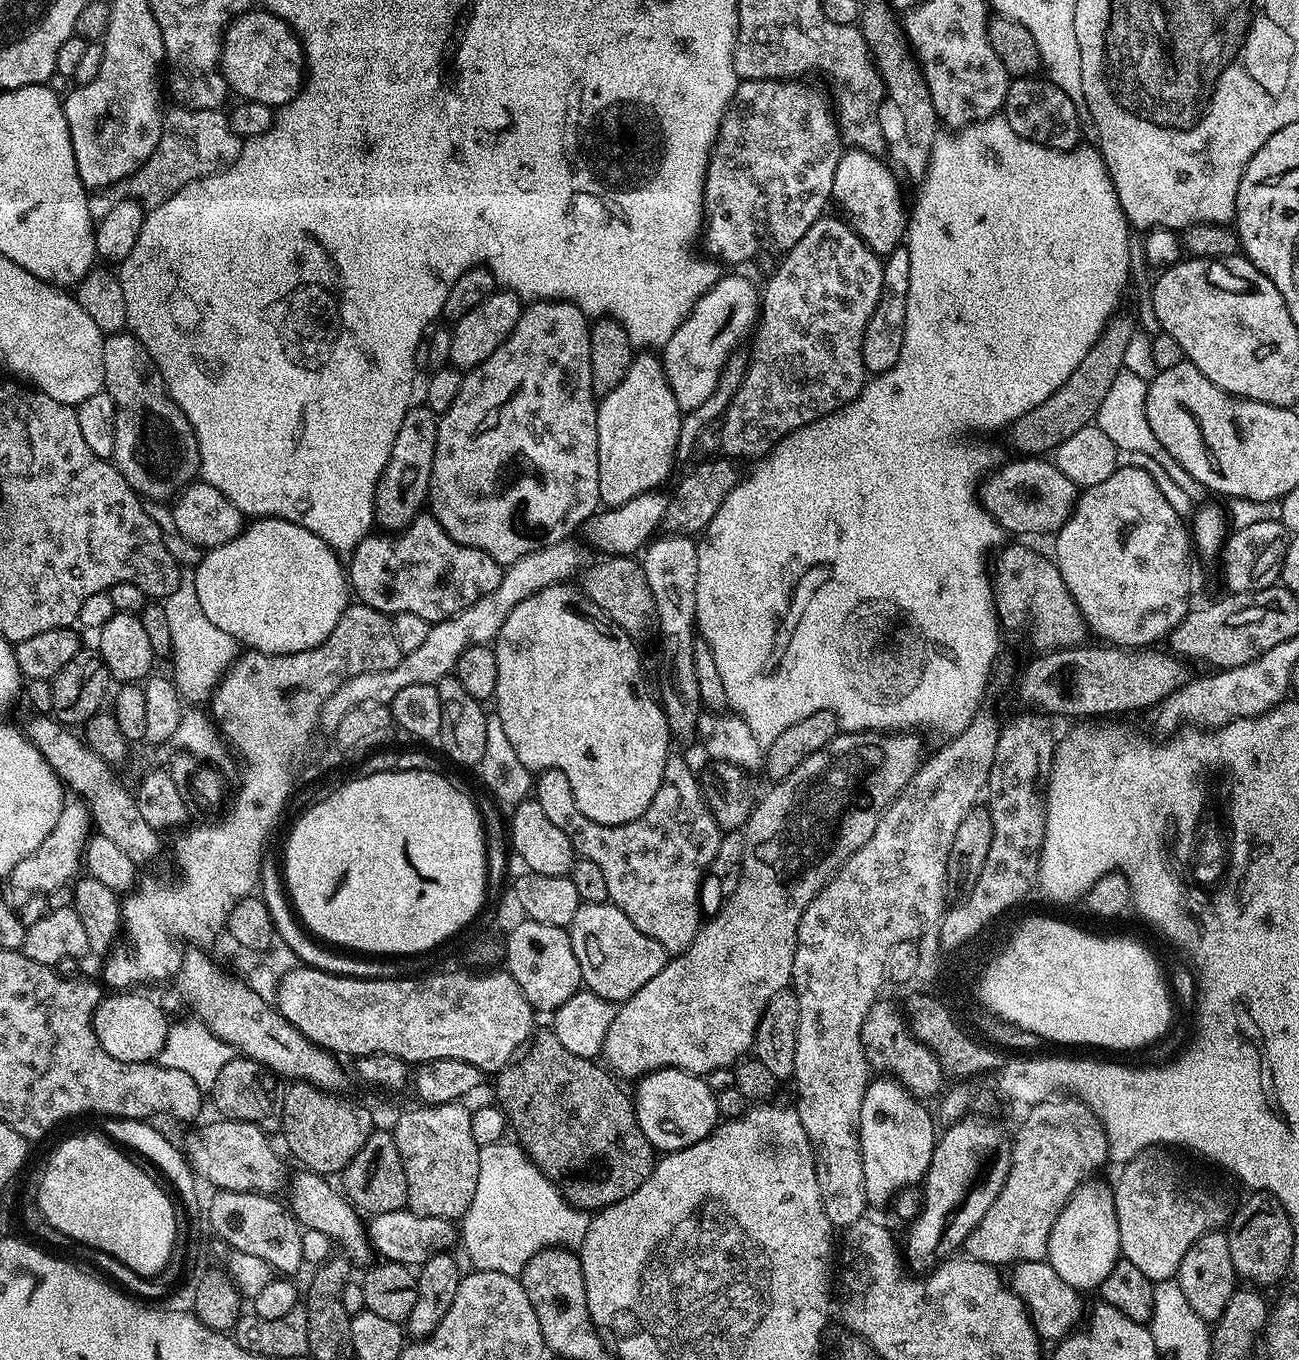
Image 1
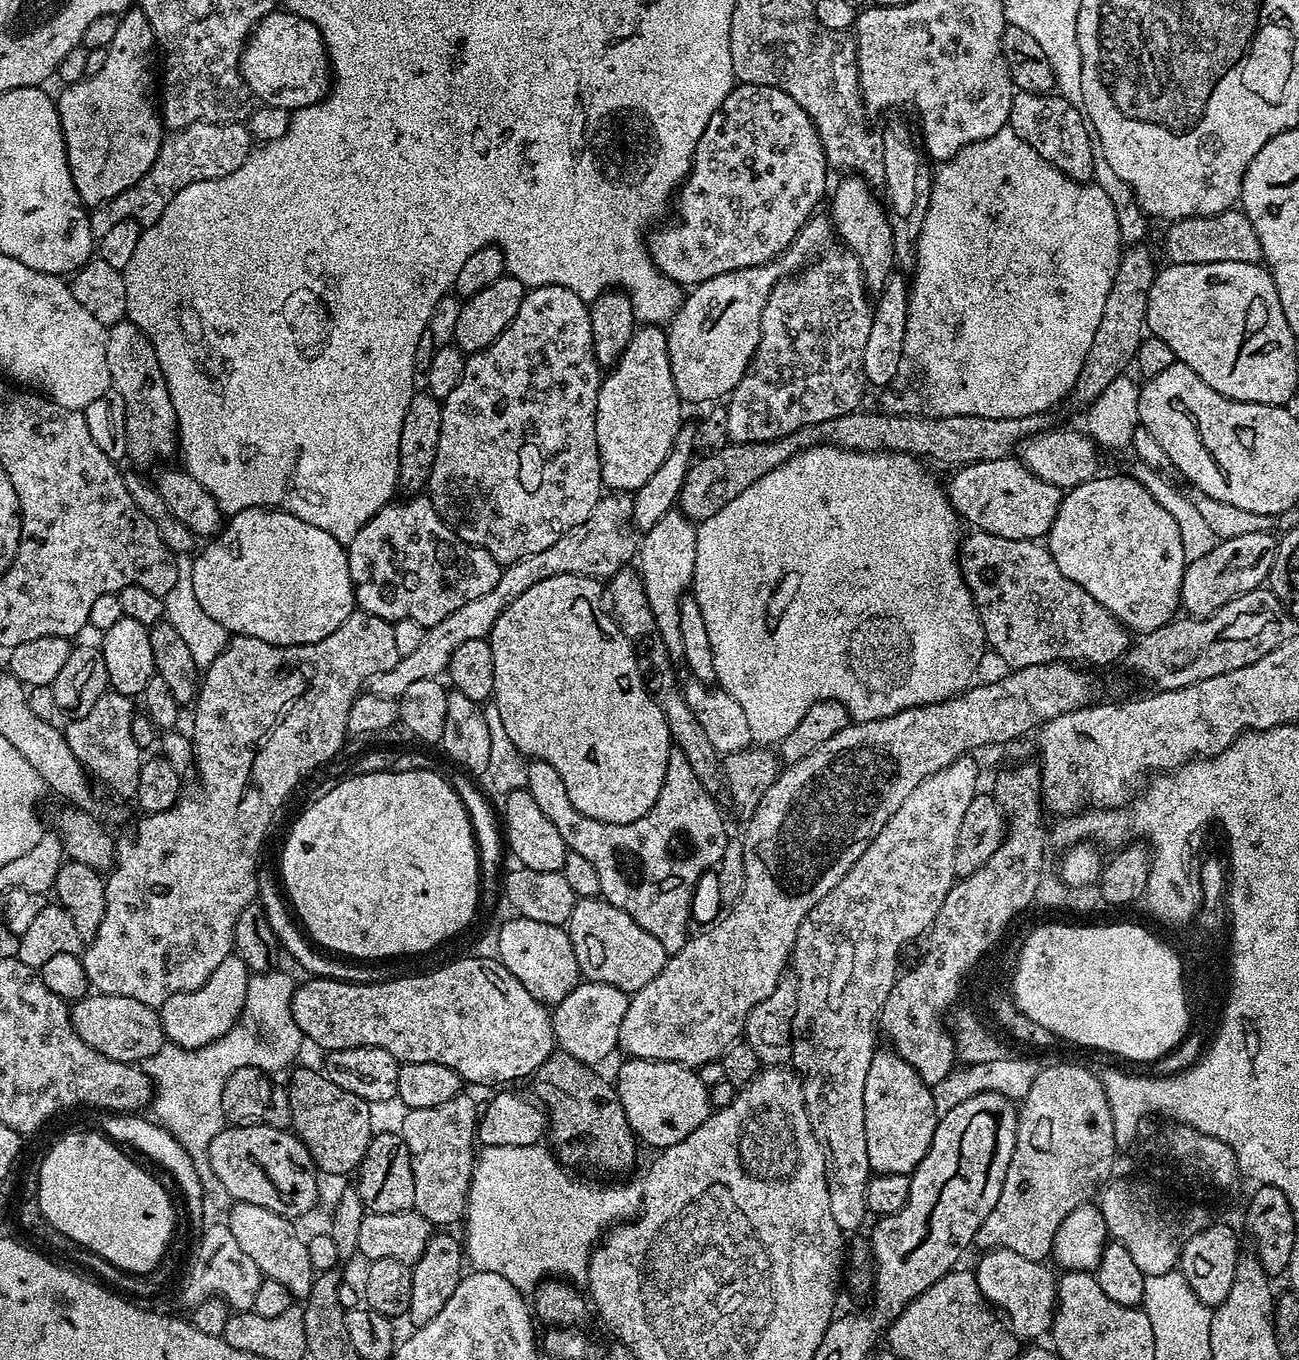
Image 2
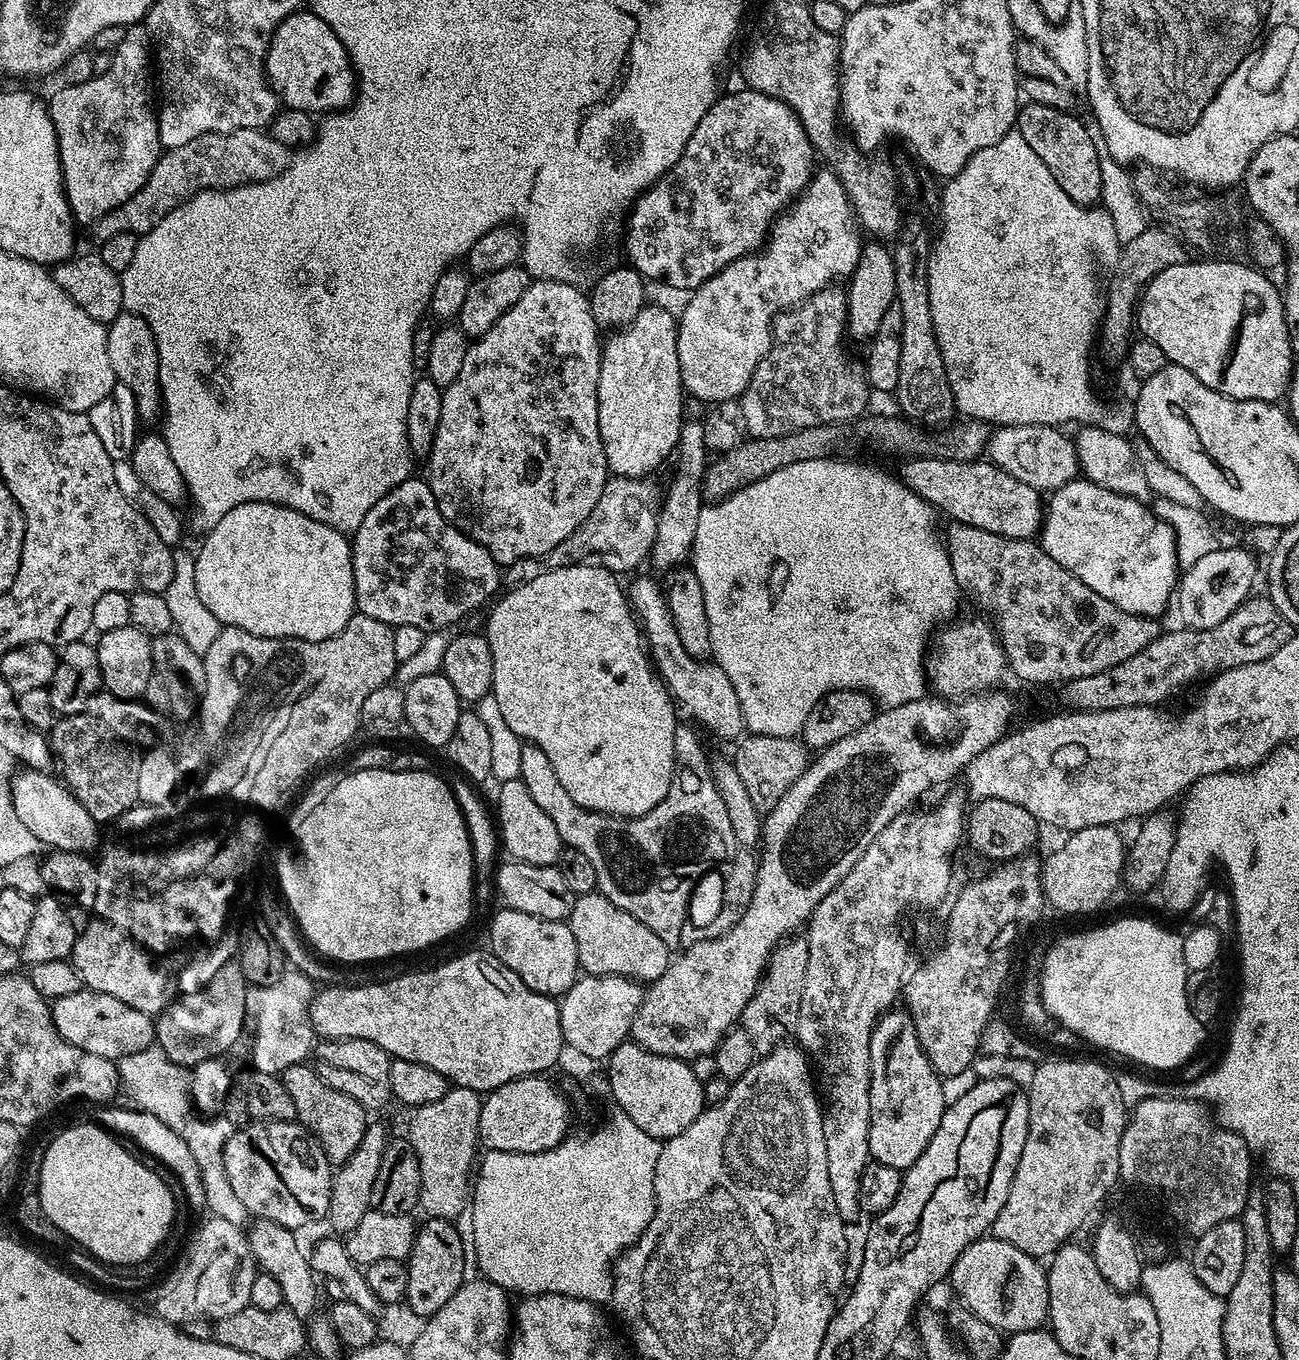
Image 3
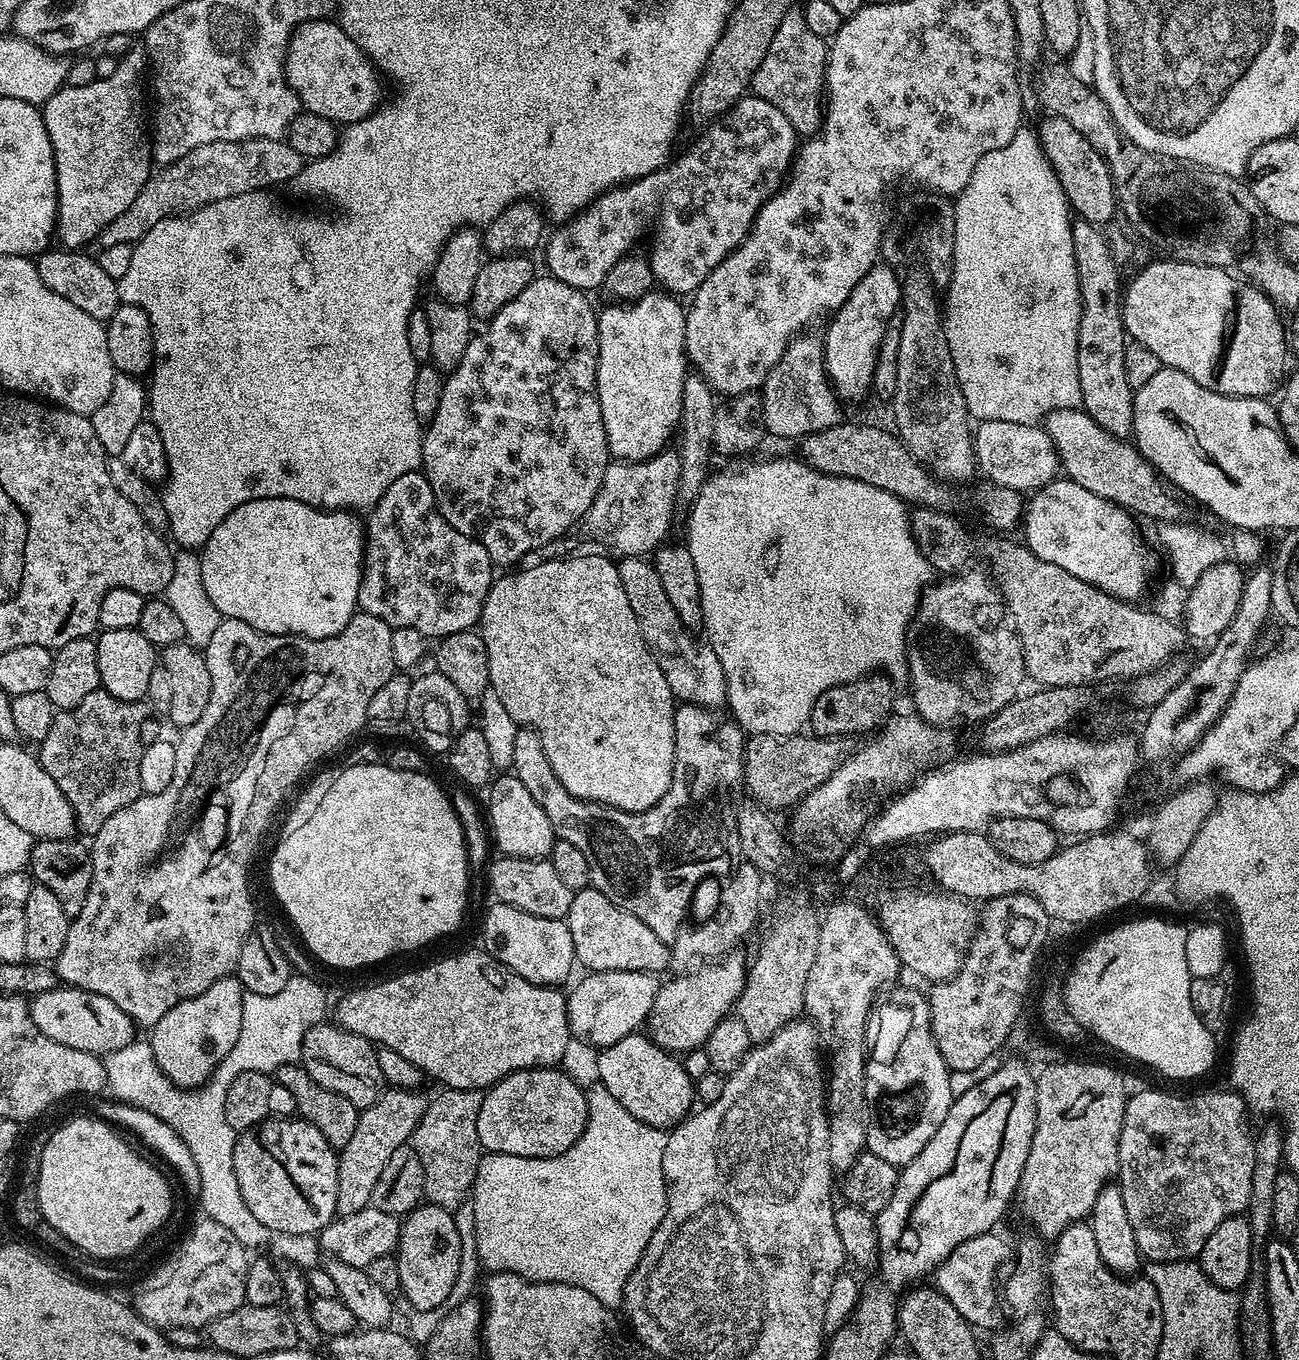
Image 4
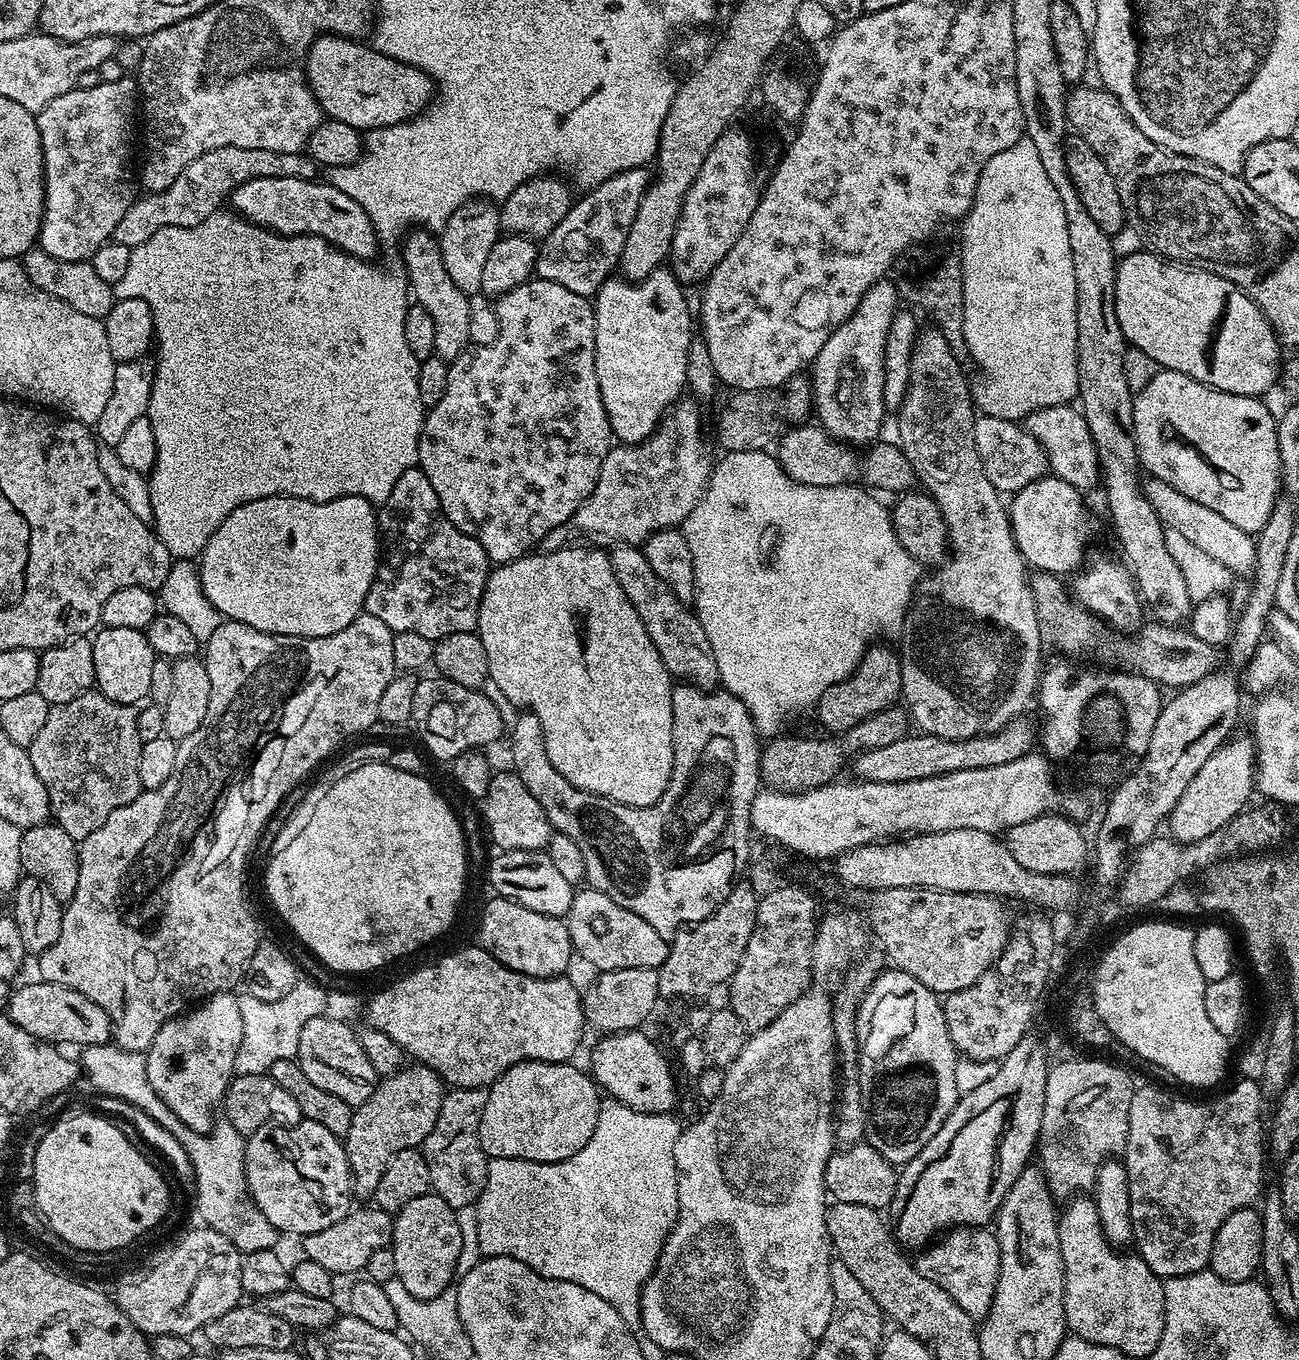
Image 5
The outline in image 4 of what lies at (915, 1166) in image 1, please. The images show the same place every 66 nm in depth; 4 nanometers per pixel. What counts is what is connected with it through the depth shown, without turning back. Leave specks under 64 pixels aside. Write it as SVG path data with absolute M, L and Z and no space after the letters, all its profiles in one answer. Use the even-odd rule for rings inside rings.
M895 988L887 993L888 1001L884 1005L881 1003L874 1012L876 1037L873 1040L871 1037L866 1066L866 1098L870 1113L866 1148L886 1162L903 1166L911 1162L924 1149L930 1138L934 1138L938 1126L942 1126L950 1110L954 1097L950 1090L952 1072L942 1058L942 1050L936 1045L932 1033L927 995L923 991L915 992L912 988Z

